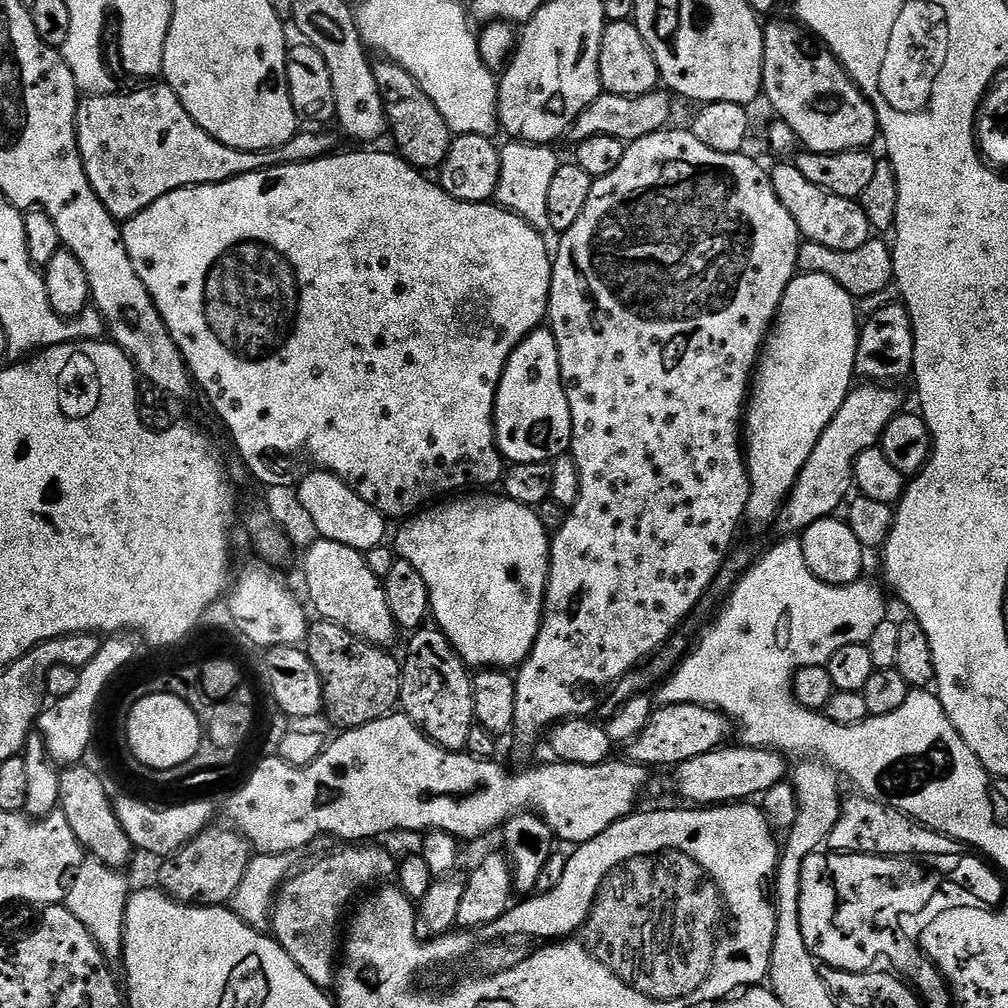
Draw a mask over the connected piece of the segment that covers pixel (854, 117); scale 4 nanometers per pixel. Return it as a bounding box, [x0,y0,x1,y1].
[763,20,878,154]

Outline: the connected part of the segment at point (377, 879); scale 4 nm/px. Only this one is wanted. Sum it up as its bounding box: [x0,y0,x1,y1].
[270,846,398,990]

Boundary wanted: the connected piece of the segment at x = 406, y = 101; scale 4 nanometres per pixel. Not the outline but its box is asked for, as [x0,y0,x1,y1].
[373,58,454,170]

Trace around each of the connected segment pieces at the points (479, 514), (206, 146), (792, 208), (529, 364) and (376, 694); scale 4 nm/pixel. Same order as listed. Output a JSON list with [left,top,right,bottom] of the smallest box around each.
[[394,496,552,670],[76,82,336,222],[770,163,873,250],[496,326,572,465],[306,619,402,730]]

